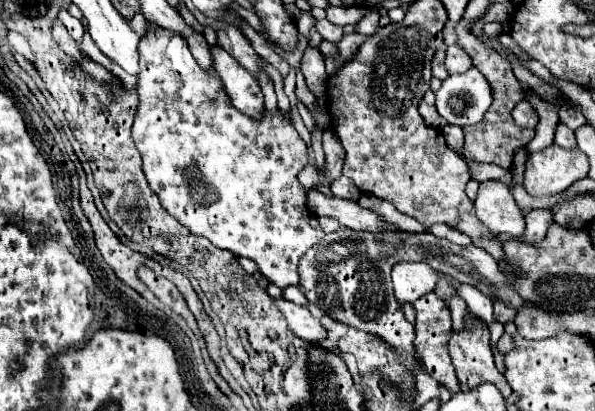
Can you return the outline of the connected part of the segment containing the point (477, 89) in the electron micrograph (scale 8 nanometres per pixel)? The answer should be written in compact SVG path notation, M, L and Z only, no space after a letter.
M478 69L450 75L436 91L436 109L452 125L464 127L480 123L492 103L488 81Z

